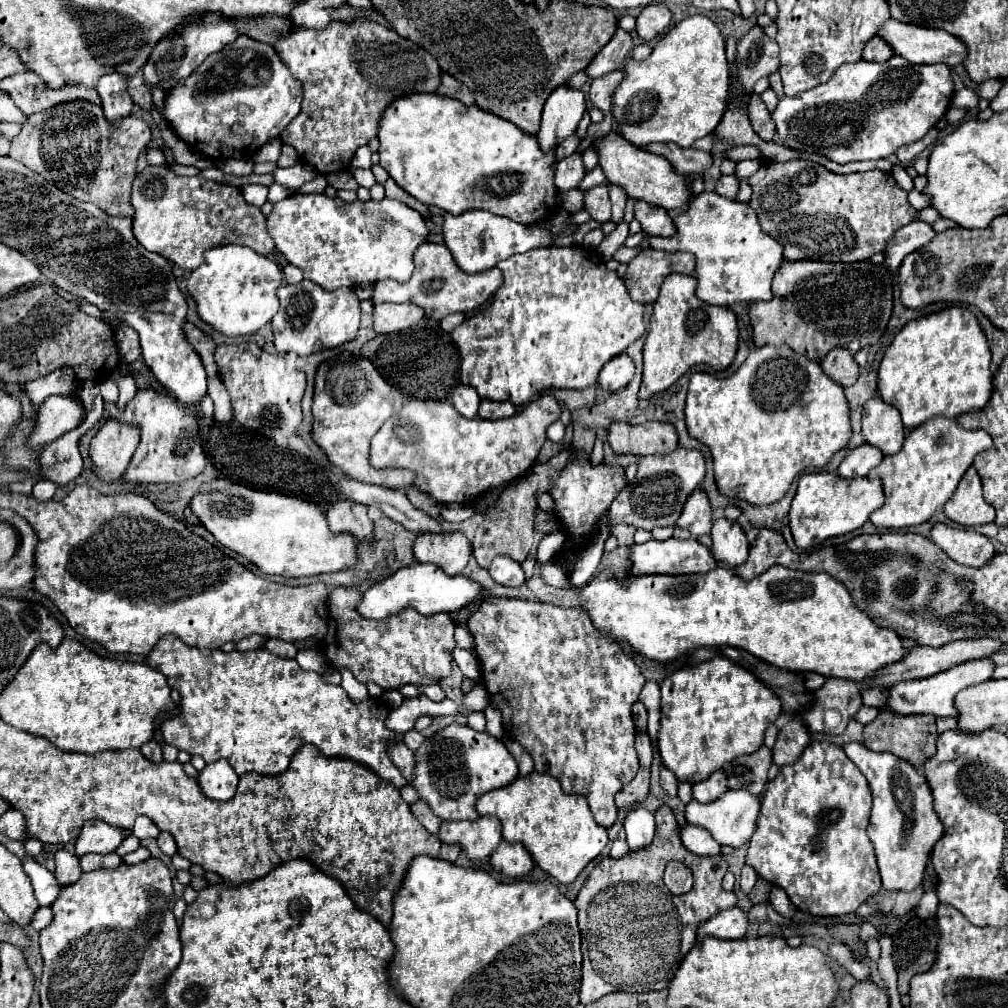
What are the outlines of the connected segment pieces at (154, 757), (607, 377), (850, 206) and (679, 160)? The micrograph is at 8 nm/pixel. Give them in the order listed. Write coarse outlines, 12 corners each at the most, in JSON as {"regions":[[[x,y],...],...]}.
{"regions":[[[156,741],[142,745],[142,755],[162,761],[162,749]],[[620,353],[604,365],[598,385],[622,389],[634,377],[634,363]],[[764,159],[750,207],[784,259],[864,261],[916,209],[890,173]],[[646,145],[674,171],[690,175],[710,169],[708,151],[678,145]]]}

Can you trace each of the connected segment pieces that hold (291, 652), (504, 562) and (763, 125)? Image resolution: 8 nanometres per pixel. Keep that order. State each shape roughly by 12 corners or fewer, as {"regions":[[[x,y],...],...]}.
{"regions":[[[268,639],[266,649],[278,657],[296,657],[296,647],[282,639]],[[496,557],[488,571],[496,583],[526,583],[520,563]],[[760,95],[750,97],[748,119],[754,133],[772,141],[774,123]]]}

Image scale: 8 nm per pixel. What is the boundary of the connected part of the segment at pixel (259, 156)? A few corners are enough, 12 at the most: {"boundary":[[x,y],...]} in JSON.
{"boundary":[[274,137],[254,155],[256,163],[278,161],[282,139]]}

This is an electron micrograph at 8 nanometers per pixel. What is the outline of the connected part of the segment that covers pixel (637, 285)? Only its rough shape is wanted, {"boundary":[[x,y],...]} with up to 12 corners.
{"boundary":[[644,247],[624,285],[638,303],[652,303],[666,275],[694,273],[694,255]]}

